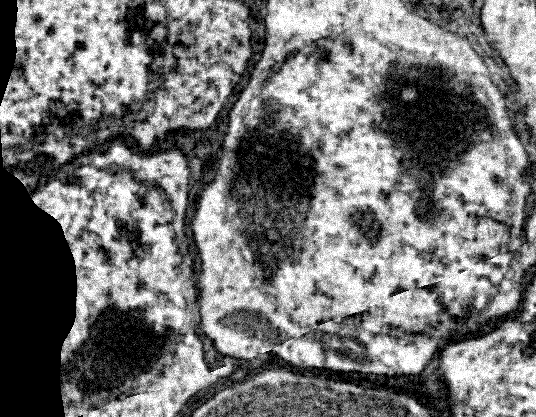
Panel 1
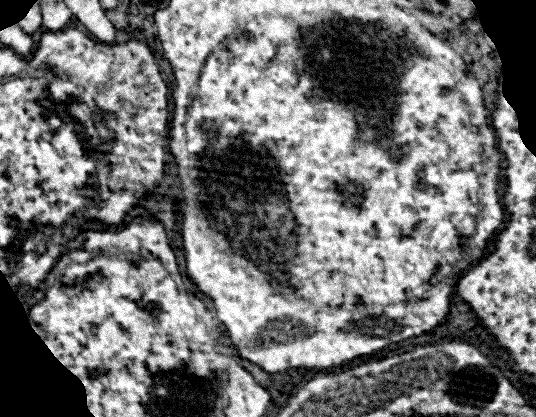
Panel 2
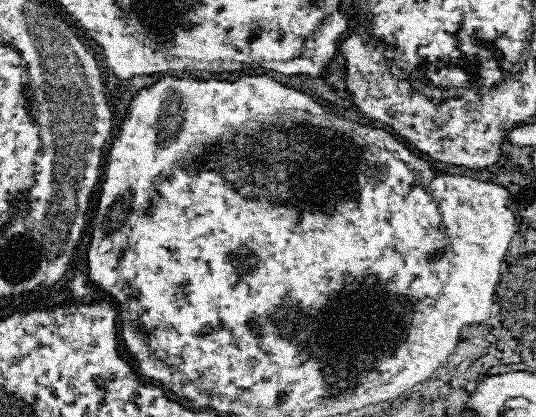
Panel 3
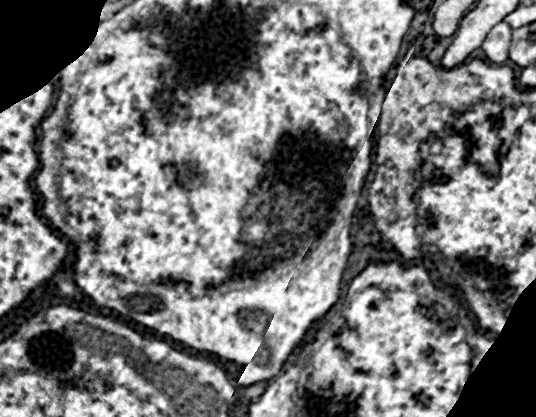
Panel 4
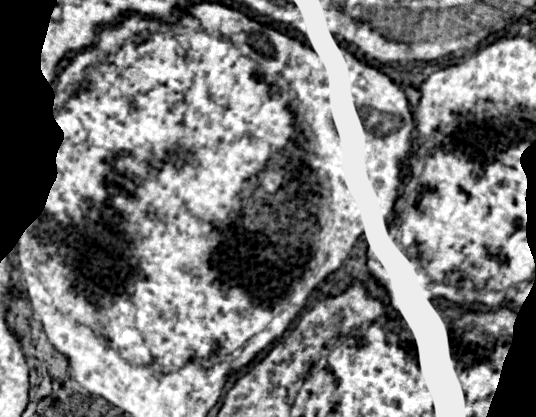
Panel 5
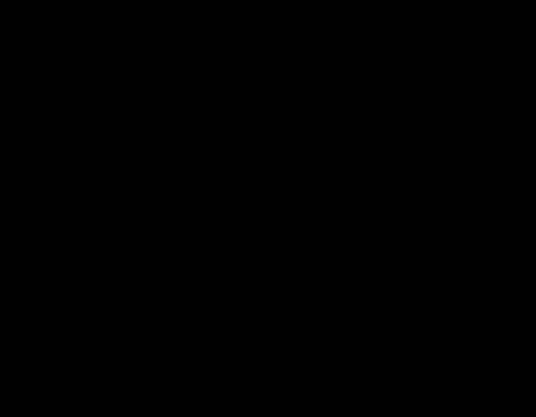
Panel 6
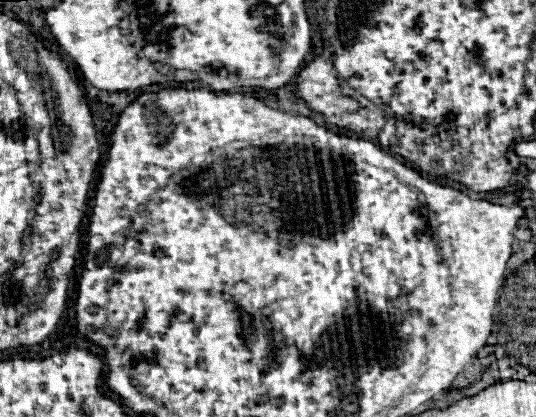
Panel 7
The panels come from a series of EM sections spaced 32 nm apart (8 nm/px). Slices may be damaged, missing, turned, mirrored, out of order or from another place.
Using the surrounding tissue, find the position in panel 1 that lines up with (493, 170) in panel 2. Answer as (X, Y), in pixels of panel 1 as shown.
(529, 262)

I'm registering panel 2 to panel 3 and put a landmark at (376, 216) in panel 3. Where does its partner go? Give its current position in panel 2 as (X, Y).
(245, 107)

